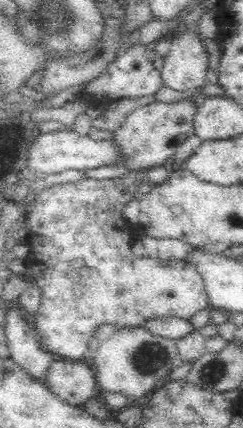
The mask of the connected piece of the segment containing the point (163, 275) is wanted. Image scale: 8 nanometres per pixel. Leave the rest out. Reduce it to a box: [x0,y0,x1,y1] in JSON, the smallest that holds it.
[20,170,208,361]

